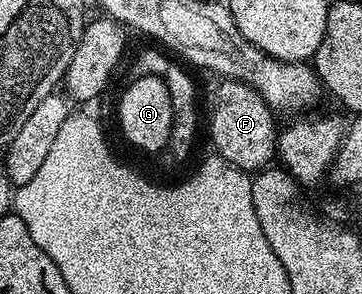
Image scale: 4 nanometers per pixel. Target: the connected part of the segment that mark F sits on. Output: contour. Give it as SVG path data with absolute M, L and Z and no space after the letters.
M222 79L213 99L213 113L209 116L209 136L213 139L216 155L223 157L229 164L242 170L260 170L270 163L269 159L277 156L277 138L279 124L276 124L275 113L265 105L265 100L250 84L244 80Z

